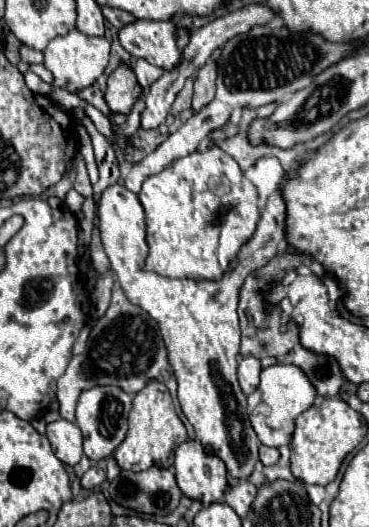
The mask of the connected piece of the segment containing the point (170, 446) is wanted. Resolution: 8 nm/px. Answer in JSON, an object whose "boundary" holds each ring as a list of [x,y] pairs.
{"boundary":[[[149,380],[147,386],[139,390],[133,398],[133,408],[129,414],[129,432],[127,438],[121,442],[121,446],[115,450],[115,458],[121,470],[141,472],[151,466],[169,468],[173,464],[175,448],[185,440],[187,440],[187,430],[173,408],[169,390],[161,382]]]}

